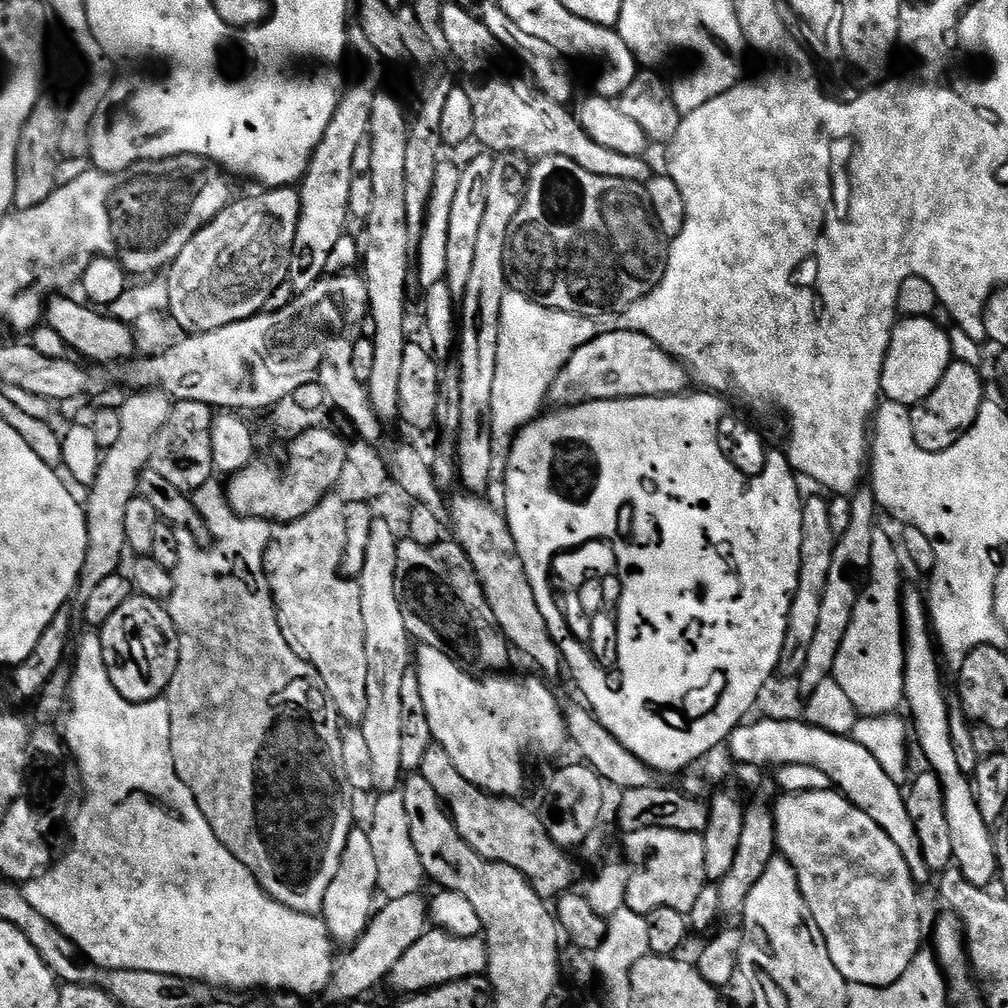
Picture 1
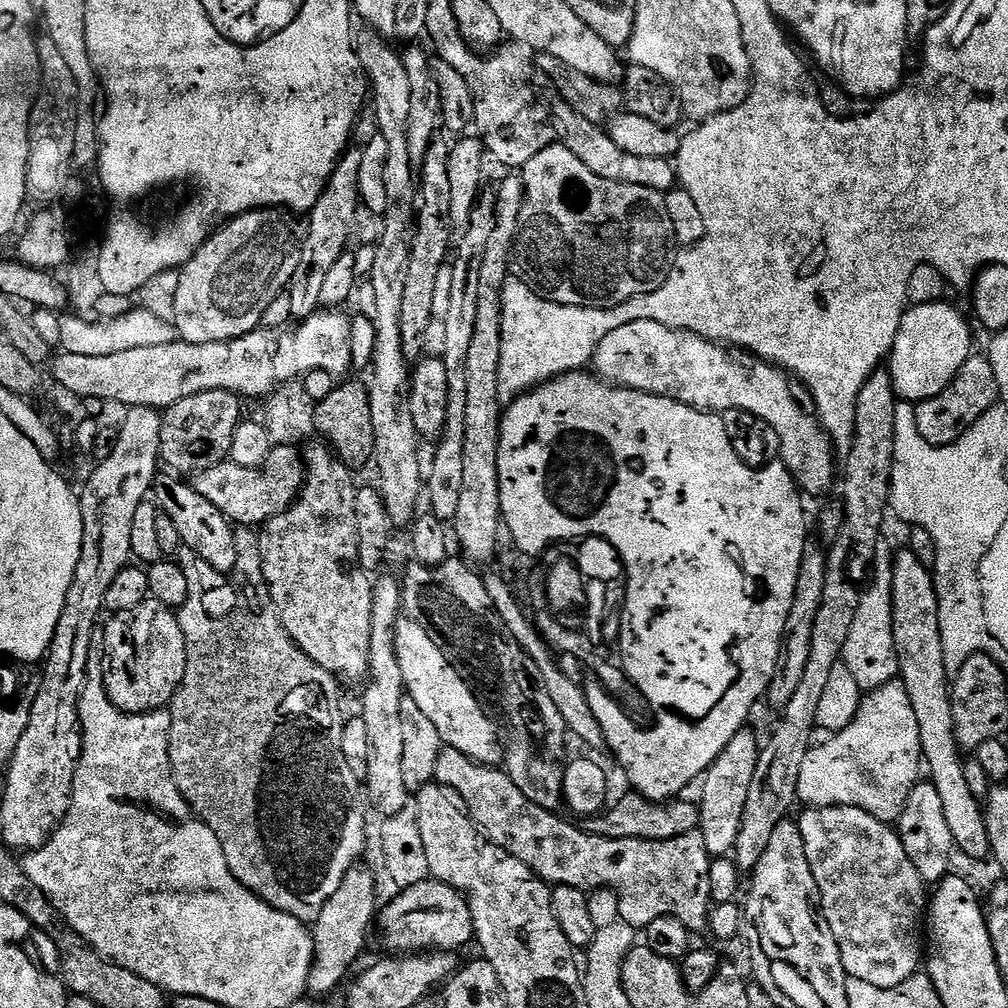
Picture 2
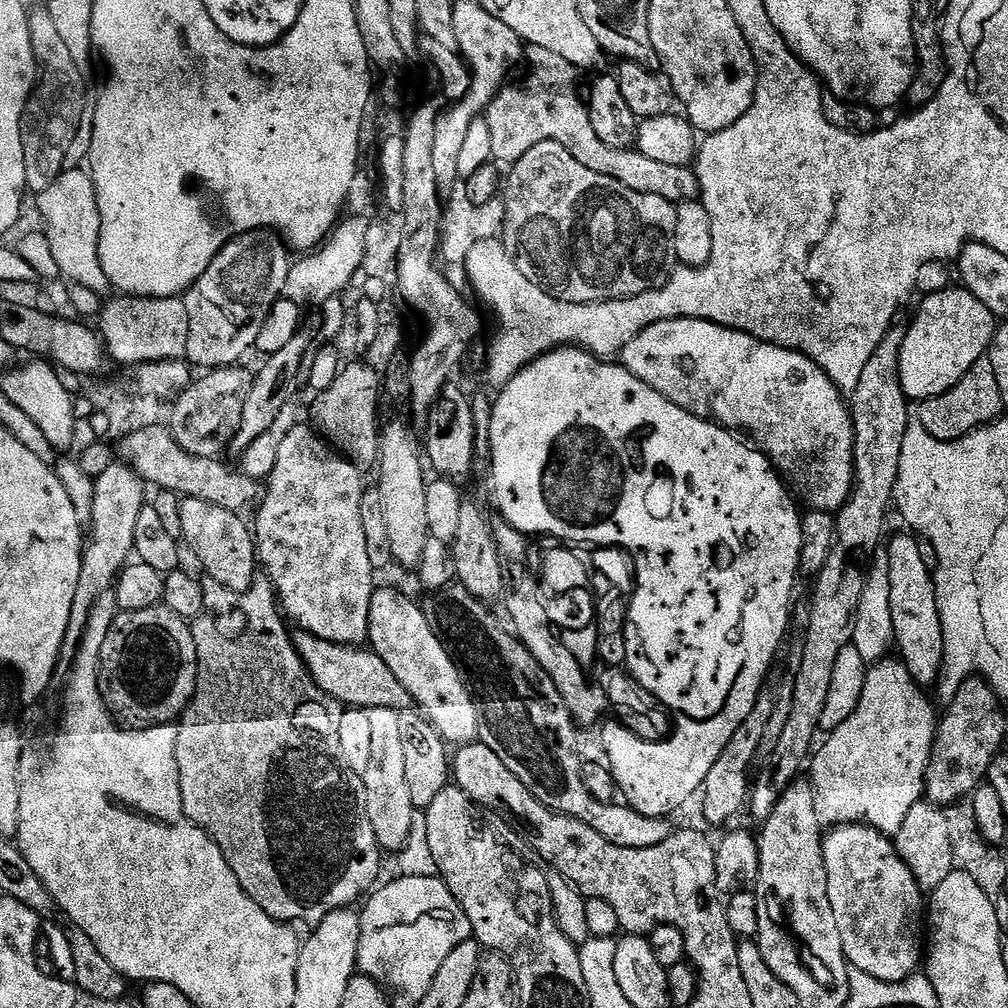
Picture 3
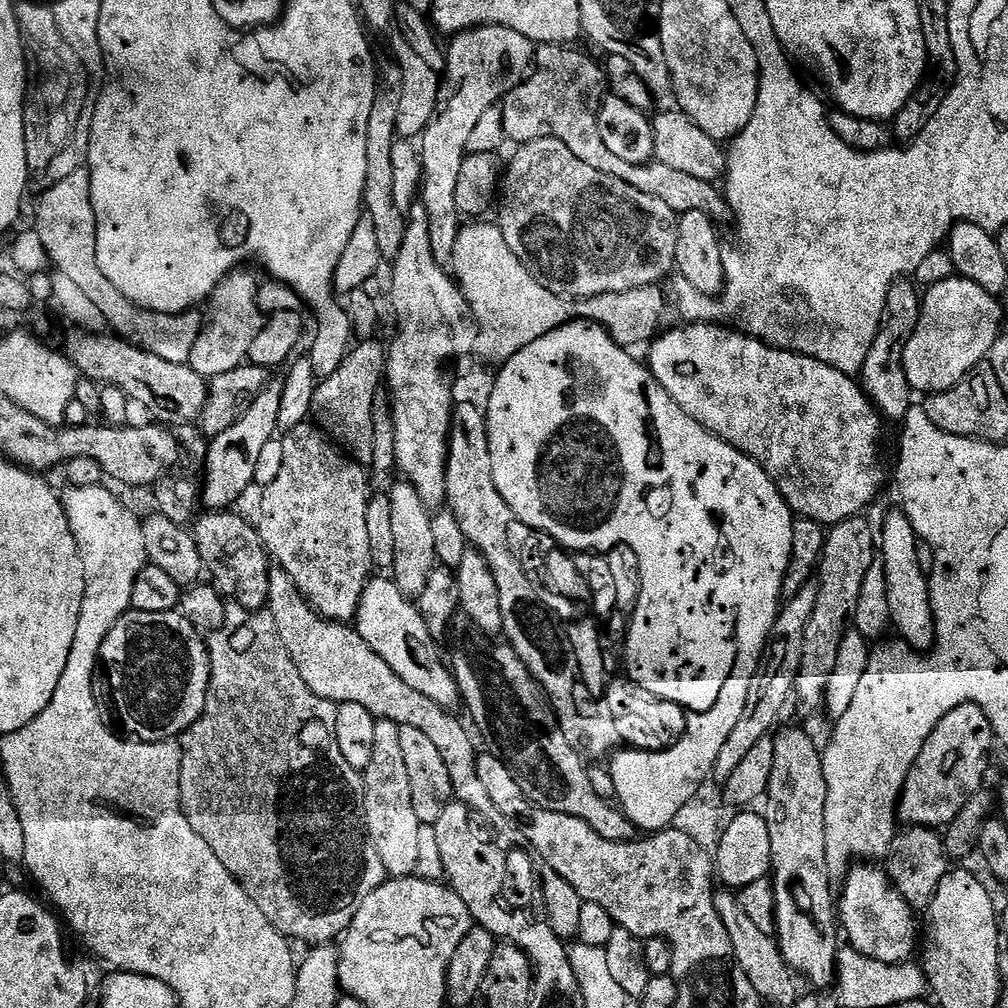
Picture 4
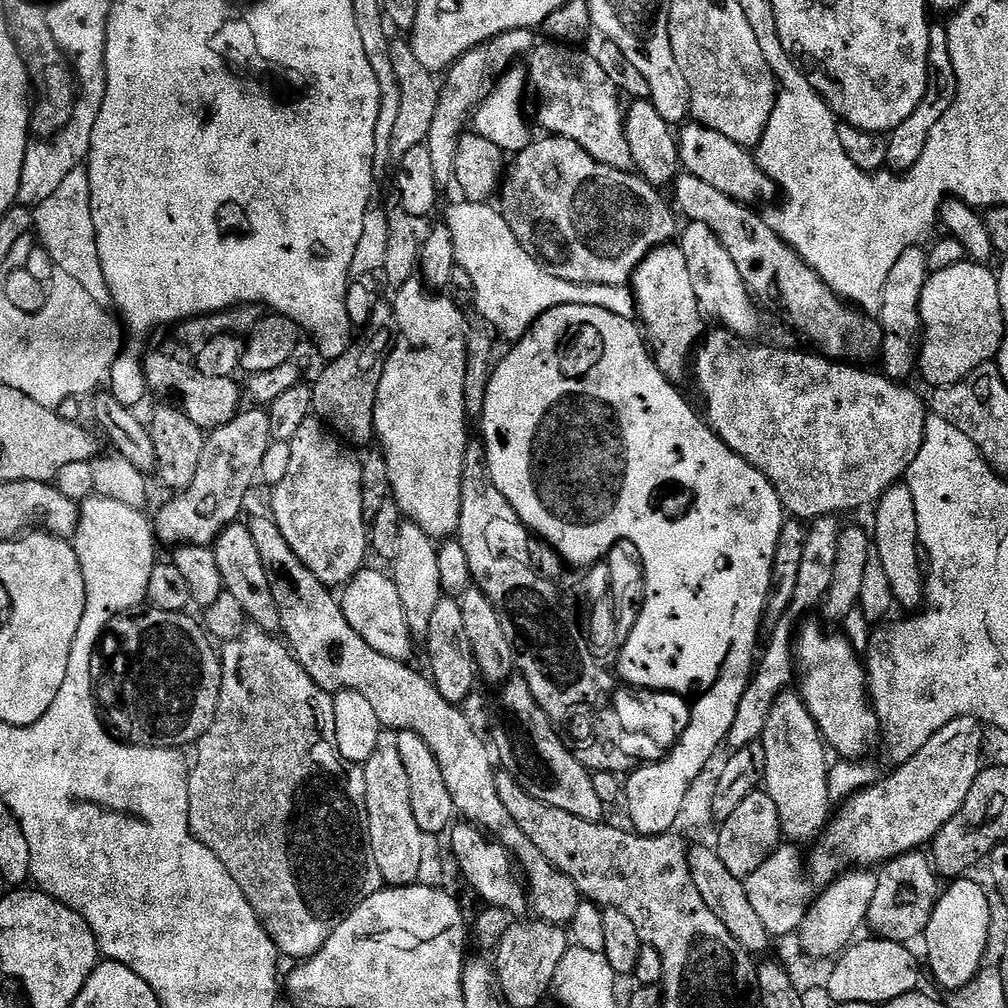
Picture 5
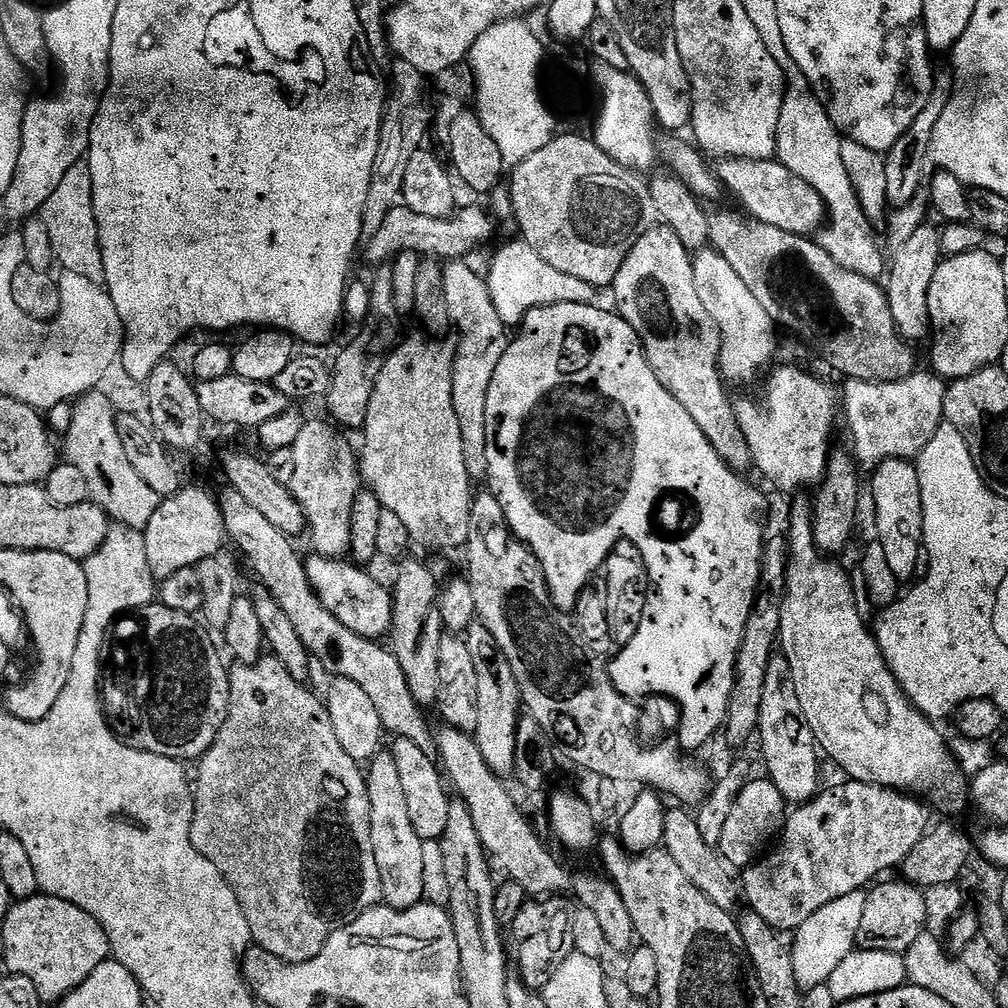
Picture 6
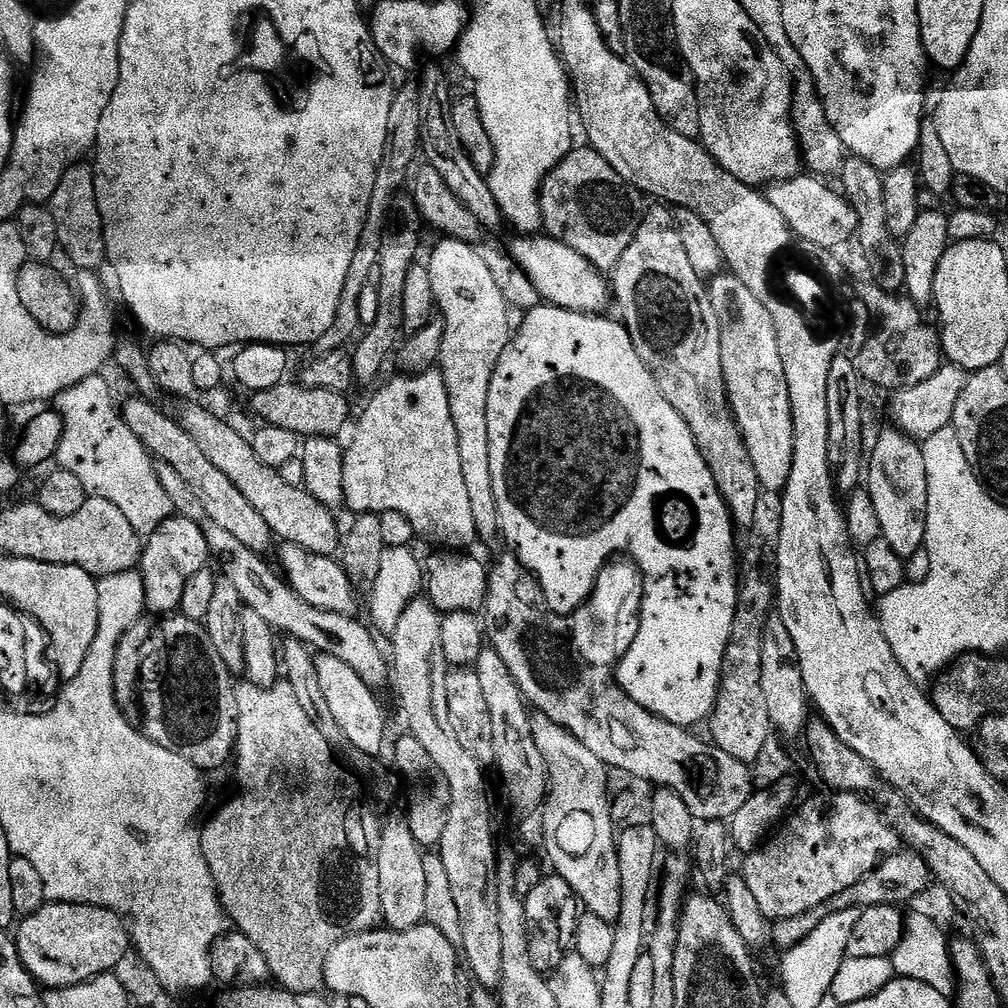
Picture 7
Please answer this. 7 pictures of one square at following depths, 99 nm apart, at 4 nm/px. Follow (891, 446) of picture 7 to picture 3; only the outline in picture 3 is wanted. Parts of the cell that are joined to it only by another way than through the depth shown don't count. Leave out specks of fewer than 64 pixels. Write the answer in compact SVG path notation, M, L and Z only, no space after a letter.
M915 535L896 536L887 541L890 554L890 614L894 618L894 645L899 659L910 670L914 682L921 688L931 689L940 678L944 665L944 639L942 622L936 601L936 581L934 573L926 570L918 550Z

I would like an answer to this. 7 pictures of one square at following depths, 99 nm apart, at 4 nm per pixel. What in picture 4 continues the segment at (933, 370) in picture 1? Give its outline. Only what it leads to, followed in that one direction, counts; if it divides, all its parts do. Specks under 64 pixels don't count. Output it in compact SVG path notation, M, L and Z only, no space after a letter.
M959 274L950 277L946 282L938 282L923 293L918 326L906 346L904 355L906 378L913 393L931 394L956 388L958 382L968 377L970 370L974 370L979 364L989 359L991 350L1002 331L1000 303L997 297L982 290L982 286L974 286L974 282L965 280Z

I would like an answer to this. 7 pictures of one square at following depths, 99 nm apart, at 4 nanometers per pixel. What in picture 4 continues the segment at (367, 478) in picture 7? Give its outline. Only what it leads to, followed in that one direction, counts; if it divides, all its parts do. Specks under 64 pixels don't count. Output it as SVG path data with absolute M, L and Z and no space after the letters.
M416 203L406 219L406 238L402 238L402 250L391 265L390 294L392 290L400 329L386 352L386 387L392 398L399 475L418 490L418 498L429 510L436 510L448 498L448 446L454 407L450 376L444 371L451 360L473 355L478 329L459 283L449 273L448 277L445 265L434 258L423 203Z

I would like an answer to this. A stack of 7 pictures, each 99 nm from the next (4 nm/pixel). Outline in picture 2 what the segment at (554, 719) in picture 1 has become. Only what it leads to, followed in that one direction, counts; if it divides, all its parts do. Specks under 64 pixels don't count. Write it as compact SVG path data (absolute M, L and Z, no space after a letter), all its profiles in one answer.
M402 618L396 624L394 650L398 654L398 666L402 666L402 678L406 695L418 702L422 714L434 722L440 737L447 747L462 750L462 754L477 764L496 766L504 759L504 749L498 729L483 704L476 699L476 693L462 677L450 660L434 646L434 641L418 622Z

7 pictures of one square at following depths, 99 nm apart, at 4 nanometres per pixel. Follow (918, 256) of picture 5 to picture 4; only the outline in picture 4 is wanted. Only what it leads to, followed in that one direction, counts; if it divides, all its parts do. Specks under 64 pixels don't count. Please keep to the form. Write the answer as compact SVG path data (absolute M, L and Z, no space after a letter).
M905 278L892 283L886 294L886 306L880 329L874 338L874 346L870 346L870 354L866 354L866 362L858 374L864 392L885 421L903 422L908 411L914 406L914 393L906 378L904 355L906 346L918 326L921 303L921 293L911 279Z

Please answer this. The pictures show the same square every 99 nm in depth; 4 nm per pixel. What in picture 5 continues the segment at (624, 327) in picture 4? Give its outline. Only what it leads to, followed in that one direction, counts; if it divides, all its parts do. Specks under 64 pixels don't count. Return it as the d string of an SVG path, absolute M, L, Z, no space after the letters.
M459 202L448 212L446 223L454 240L454 254L461 273L468 275L472 283L472 292L476 295L476 308L484 315L484 320L492 328L497 328L508 342L515 342L528 333L529 328L538 318L555 308L573 304L574 306L596 306L602 310L610 310L610 314L618 314L629 318L637 315L636 300L632 297L632 289L628 286L598 286L597 284L575 284L562 282L562 278L554 278L526 250L520 247L518 238L504 221L503 212L491 203L470 204Z

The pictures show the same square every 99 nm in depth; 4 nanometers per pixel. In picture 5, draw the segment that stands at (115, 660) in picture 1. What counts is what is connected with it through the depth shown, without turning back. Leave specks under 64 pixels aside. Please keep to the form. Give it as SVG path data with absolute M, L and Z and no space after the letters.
M149 607L147 611L148 612L141 611L139 614L136 614L141 614L141 616L133 615L131 618L117 618L113 620L110 625L111 635L116 635L116 652L120 655L121 680L120 701L109 710L108 716L106 712L106 720L117 733L125 732L125 734L128 735L125 736L127 743L137 748L174 748L177 750L184 750L187 749L187 744L189 747L195 745L197 740L201 740L206 734L206 730L210 730L210 726L214 722L214 714L218 710L218 698L220 697L220 691L222 690L221 657L218 655L217 649L216 652L212 649L214 644L207 631L205 631L197 621L196 625L195 622L188 617L188 614L185 614L184 612L167 612L166 610L158 610L154 607Z

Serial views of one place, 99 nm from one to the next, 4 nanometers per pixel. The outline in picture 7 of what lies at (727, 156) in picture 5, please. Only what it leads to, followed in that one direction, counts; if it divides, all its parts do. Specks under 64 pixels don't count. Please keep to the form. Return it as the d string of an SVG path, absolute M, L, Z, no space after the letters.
M801 174L791 180L777 180L767 189L770 206L781 215L786 226L797 240L805 240L814 246L824 246L827 250L837 250L856 234L858 214L850 202L839 191L827 188L816 174Z

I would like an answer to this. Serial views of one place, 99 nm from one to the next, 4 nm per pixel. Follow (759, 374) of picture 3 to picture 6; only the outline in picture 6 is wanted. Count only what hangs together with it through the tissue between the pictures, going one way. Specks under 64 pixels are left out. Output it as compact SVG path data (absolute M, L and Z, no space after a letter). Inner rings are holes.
M792 364L775 368L767 373L764 405L756 400L735 401L738 426L746 436L755 471L760 471L778 491L812 490L827 473L828 457L834 444L832 427L836 424L836 396L830 385ZM917 370L912 375L898 382L862 382L848 380L844 388L844 420L848 423L848 432L852 435L851 451L855 459L868 470L875 469L876 465L887 460L915 461L921 450L934 438L934 434L945 423L944 403L948 389L945 381L931 370Z

